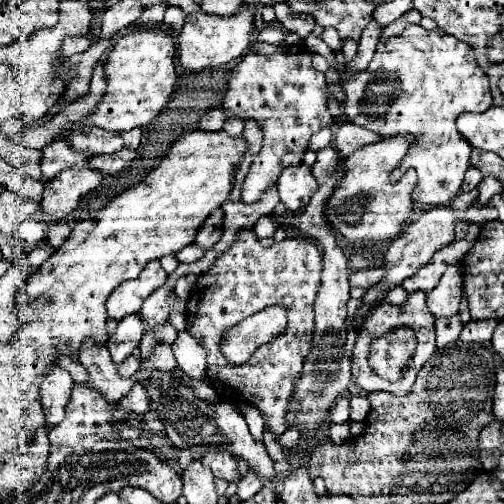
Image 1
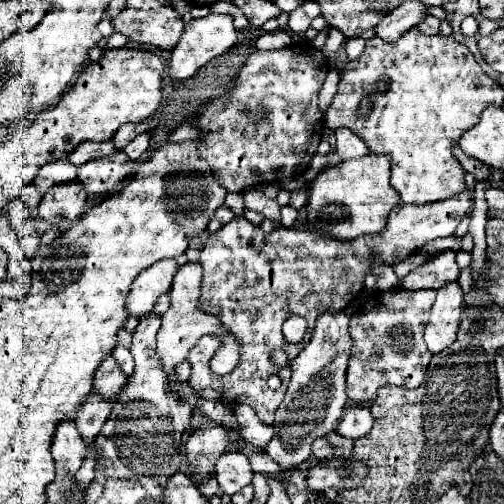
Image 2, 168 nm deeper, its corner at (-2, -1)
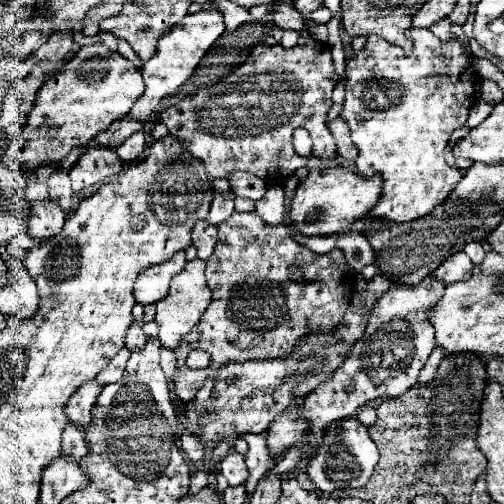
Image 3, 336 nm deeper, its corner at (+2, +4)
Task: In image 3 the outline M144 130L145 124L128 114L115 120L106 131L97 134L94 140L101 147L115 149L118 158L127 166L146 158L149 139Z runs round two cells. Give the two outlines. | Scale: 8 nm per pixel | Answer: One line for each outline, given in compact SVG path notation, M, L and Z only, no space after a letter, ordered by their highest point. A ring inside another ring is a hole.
M125 115L124 118L118 118L112 123L106 131L97 134L94 138L101 147L116 149L130 135L138 132L144 132L145 124L140 123L140 120L134 119L132 115Z
M145 132L130 135L121 145L116 147L118 158L126 166L136 161L143 161L147 154L148 140L148 134Z

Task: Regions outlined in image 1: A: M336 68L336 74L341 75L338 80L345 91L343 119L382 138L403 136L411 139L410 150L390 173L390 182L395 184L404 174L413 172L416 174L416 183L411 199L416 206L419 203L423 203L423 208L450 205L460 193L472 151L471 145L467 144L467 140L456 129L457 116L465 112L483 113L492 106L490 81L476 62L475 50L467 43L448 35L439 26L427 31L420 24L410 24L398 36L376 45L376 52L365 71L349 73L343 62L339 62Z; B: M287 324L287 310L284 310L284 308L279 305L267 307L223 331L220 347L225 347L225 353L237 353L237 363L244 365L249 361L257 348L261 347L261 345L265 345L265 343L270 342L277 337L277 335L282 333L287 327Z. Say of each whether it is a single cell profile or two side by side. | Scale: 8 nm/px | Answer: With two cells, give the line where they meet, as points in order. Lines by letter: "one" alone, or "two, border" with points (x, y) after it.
A: one
B: one

